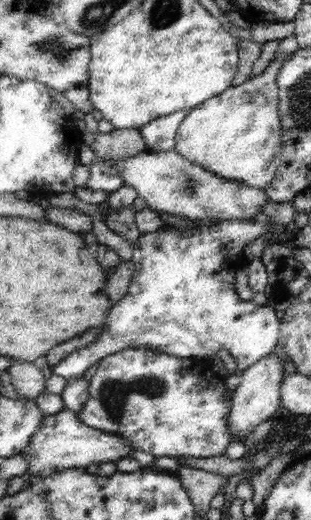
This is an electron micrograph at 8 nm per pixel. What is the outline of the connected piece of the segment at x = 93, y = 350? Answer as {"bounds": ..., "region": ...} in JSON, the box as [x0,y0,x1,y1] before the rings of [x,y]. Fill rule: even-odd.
{"bounds":[53,220,285,380],"region":[[[220,220],[214,225],[204,226],[198,231],[179,231],[176,229],[158,229],[142,234],[133,243],[131,257],[134,275],[128,293],[118,300],[104,319],[105,328],[90,345],[68,354],[58,365],[54,365],[53,374],[67,380],[82,377],[95,363],[117,351],[128,348],[155,349],[158,353],[166,353],[182,358],[211,359],[218,351],[225,349],[236,359],[239,370],[246,370],[262,357],[272,353],[278,345],[280,335],[280,319],[276,310],[267,304],[259,305],[254,300],[240,300],[235,275],[246,268],[248,261],[243,249],[260,236],[275,235],[283,232],[285,227],[272,220]]]}

